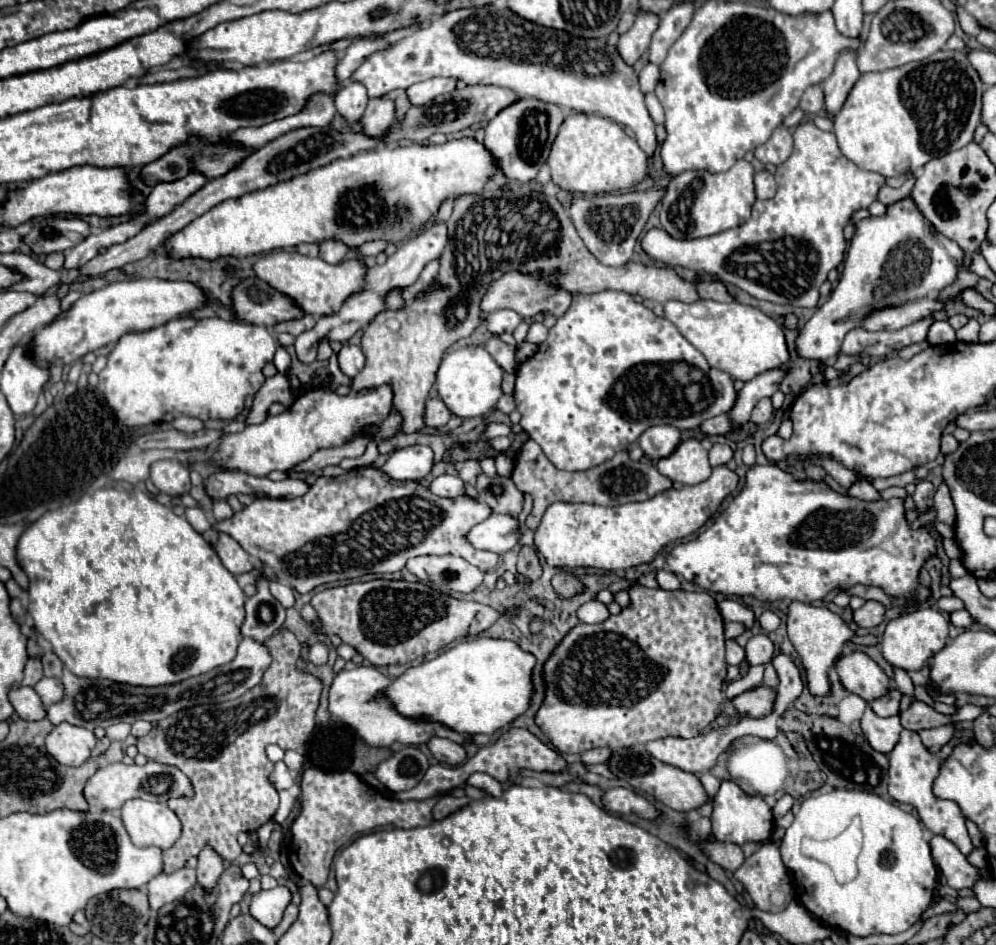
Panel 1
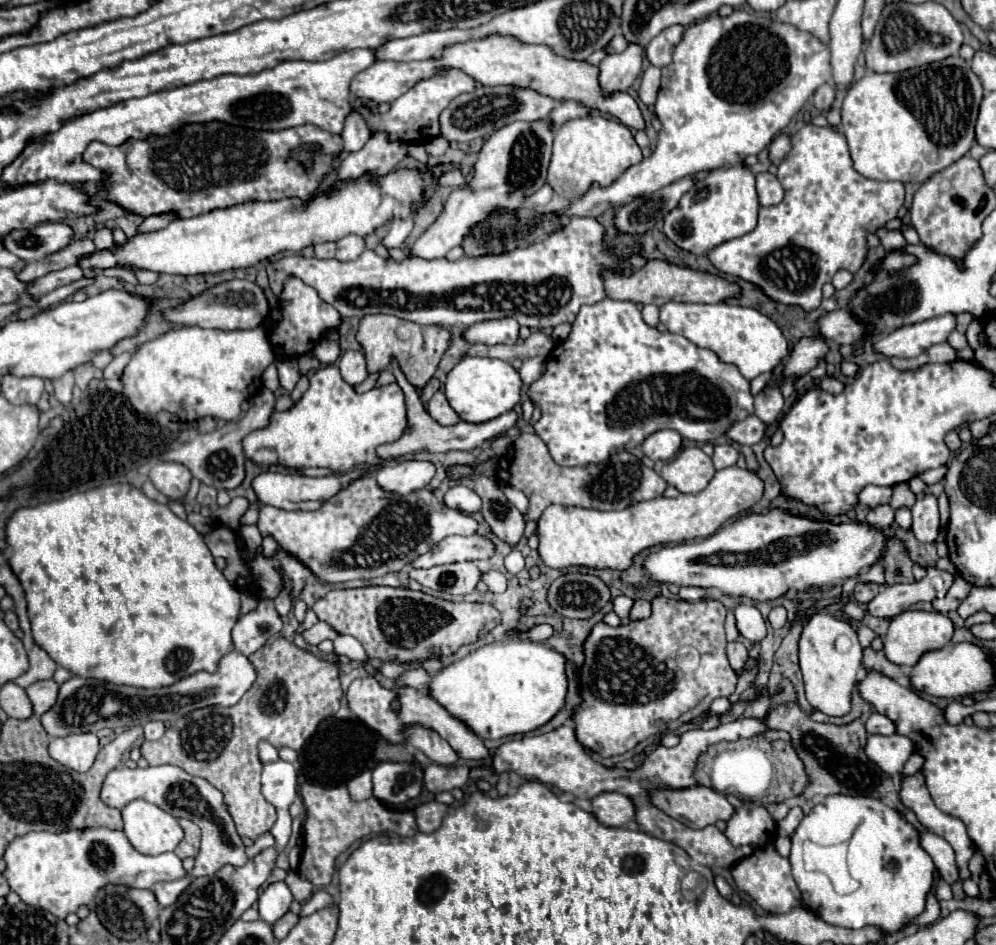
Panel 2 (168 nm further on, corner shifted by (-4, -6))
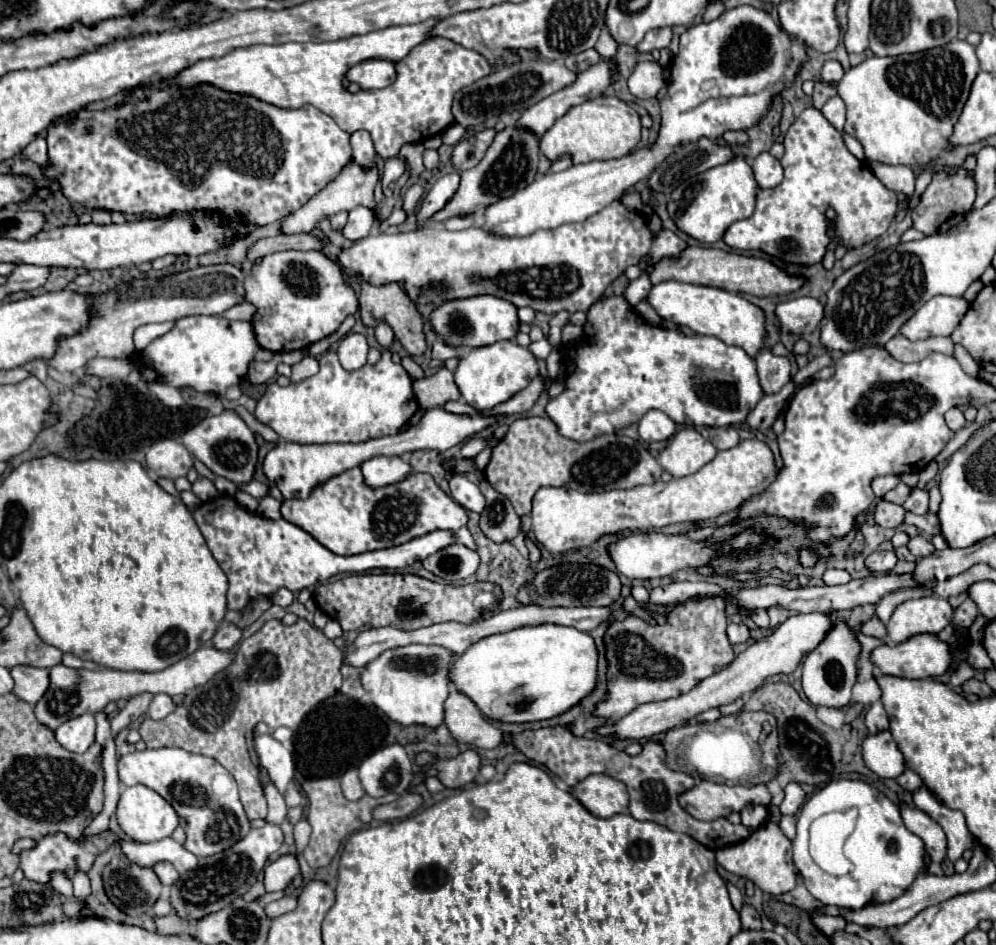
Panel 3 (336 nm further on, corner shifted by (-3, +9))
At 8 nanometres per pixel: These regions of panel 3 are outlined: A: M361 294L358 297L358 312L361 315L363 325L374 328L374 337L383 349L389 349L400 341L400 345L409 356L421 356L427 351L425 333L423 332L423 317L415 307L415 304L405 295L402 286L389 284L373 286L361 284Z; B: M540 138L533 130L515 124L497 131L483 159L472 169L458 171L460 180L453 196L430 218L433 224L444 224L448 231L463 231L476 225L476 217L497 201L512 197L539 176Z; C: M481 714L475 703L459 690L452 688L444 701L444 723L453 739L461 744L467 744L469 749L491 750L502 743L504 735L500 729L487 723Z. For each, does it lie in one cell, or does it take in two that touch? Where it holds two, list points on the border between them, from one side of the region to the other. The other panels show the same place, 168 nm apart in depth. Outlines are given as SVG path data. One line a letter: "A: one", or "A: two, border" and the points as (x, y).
A: two, border (374, 328), (383, 321), (392, 330), (396, 339)
B: two, border (475, 217), (473, 215), (453, 216), (444, 224)
C: one

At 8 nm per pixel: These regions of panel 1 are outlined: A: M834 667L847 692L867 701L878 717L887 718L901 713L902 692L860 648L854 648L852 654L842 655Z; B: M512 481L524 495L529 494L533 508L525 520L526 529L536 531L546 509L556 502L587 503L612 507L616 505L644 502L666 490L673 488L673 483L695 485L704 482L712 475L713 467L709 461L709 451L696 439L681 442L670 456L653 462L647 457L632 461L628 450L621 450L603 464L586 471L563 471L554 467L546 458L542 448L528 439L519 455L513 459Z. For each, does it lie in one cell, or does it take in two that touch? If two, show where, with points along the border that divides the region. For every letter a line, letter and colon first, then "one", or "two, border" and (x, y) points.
A: two, border (892, 682), (885, 692), (880, 697), (876, 697), (870, 704)
B: two, border (655, 462), (656, 468), (673, 482)

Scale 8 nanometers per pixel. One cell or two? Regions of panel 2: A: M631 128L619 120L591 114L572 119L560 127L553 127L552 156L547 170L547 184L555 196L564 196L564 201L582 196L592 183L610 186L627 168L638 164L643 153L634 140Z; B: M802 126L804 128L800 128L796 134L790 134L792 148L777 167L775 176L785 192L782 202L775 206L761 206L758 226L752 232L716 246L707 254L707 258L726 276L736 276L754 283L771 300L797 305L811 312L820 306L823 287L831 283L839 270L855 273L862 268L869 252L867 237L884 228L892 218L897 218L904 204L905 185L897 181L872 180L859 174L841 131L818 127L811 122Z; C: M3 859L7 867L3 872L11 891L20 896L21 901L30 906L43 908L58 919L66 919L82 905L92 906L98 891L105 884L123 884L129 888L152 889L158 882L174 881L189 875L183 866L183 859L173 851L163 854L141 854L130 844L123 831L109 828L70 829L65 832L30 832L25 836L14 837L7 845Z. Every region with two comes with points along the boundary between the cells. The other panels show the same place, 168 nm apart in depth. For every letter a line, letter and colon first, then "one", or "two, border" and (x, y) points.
A: one
B: one
C: one

